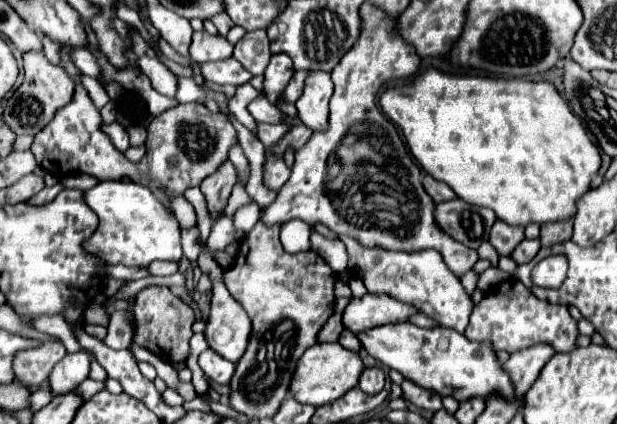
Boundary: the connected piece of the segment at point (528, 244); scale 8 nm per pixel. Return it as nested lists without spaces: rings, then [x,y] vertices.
[[[525,239],[519,247],[515,247],[515,251],[511,253],[511,257],[515,259],[515,263],[529,263],[535,255],[537,255],[537,251],[541,249],[541,245],[539,245],[539,239]]]

